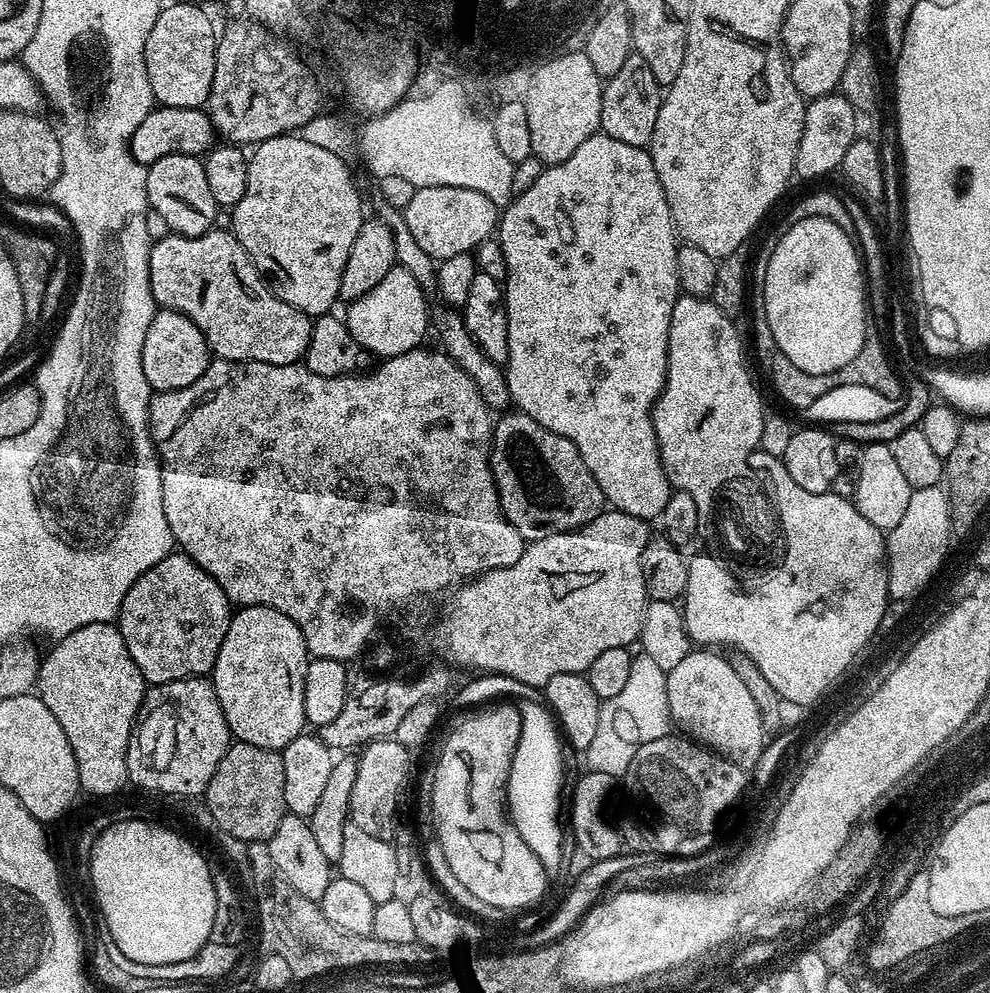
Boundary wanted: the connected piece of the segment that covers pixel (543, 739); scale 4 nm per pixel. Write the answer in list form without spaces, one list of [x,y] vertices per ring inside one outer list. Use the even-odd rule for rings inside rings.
[[[543,703],[540,704],[523,704],[519,705],[520,710],[520,741],[516,747],[516,752],[512,755],[512,765],[508,771],[508,782],[506,785],[506,804],[510,809],[510,819],[515,824],[516,829],[520,832],[520,837],[534,850],[534,854],[542,861],[545,869],[552,870],[555,866],[556,857],[560,852],[560,744],[562,745],[562,736],[558,731],[558,725],[549,709]]]

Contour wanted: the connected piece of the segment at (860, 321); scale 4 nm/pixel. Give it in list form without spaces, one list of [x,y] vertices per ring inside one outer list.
[[[824,219],[800,220],[787,229],[789,232],[776,244],[776,252],[772,252],[768,256],[768,269],[764,272],[764,285],[762,285],[764,305],[770,322],[770,334],[774,334],[776,344],[782,350],[782,354],[786,354],[786,358],[790,358],[790,362],[794,362],[794,366],[798,366],[807,372],[833,372],[838,370],[842,366],[846,366],[846,362],[850,362],[854,358],[854,354],[858,354],[858,350],[862,350],[864,345],[866,327],[866,320],[864,320],[864,284],[866,288],[866,272],[863,267],[856,268],[857,245],[853,243],[849,248],[844,248],[844,240],[836,240],[836,226],[834,226],[833,221]]]

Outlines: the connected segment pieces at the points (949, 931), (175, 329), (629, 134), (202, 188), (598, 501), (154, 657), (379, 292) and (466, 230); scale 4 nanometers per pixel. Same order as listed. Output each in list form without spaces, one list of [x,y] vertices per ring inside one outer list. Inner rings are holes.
[[[921,870],[910,878],[909,884],[900,894],[893,897],[887,905],[880,929],[868,948],[866,964],[873,973],[896,968],[903,960],[919,957],[922,952],[932,952],[940,945],[951,945],[956,937],[956,920],[953,916],[938,914],[928,901],[928,873]],[[872,967],[872,968],[871,968]]]
[[[171,310],[157,311],[150,322],[150,328],[146,330],[146,338],[142,346],[142,374],[146,374],[146,382],[149,389],[156,392],[173,392],[179,388],[185,388],[194,383],[208,369],[210,363],[210,349],[202,330],[190,322],[180,312]]]
[[[635,54],[622,62],[618,74],[607,77],[602,88],[602,110],[600,111],[600,128],[603,135],[618,138],[626,146],[648,148],[652,142],[654,122],[658,120],[658,110],[662,99],[662,85],[654,78],[646,58]]]
[[[172,154],[159,158],[147,167],[144,190],[149,207],[161,214],[171,233],[198,237],[213,229],[218,205],[207,185],[203,161],[199,157]]]
[[[519,410],[509,411],[501,420],[495,421],[492,430],[492,477],[496,479],[496,489],[500,491],[500,508],[508,523],[518,530],[525,541],[541,540],[544,536],[553,536],[555,532],[572,532],[588,524],[601,512],[605,511],[606,501],[594,474],[586,470],[578,446],[562,434],[546,430],[534,418],[525,416]]]
[[[169,554],[130,586],[120,607],[118,627],[149,685],[211,673],[234,615],[222,586],[189,556]]]
[[[393,266],[374,286],[357,300],[347,305],[346,327],[353,340],[365,353],[377,352],[380,358],[401,356],[417,351],[428,332],[428,304],[424,301],[425,289],[405,268]]]
[[[426,186],[417,188],[414,198],[410,198],[403,208],[402,215],[410,234],[414,234],[414,242],[418,242],[421,250],[431,256],[433,261],[439,262],[454,254],[469,252],[483,240],[489,239],[498,224],[498,205],[478,190],[466,190],[462,186]]]

